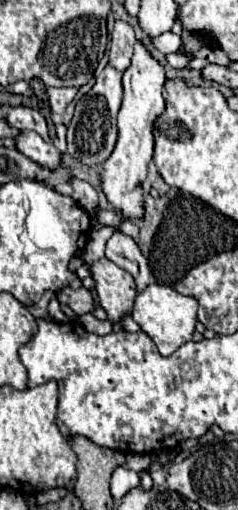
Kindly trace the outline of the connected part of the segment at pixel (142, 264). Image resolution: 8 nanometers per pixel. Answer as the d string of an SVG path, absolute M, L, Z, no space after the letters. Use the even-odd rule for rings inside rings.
M115 231L113 237L107 241L105 257L133 275L137 283L137 291L143 291L154 280L151 269L149 269L149 261L141 253L139 245L133 241L133 237L121 231Z

